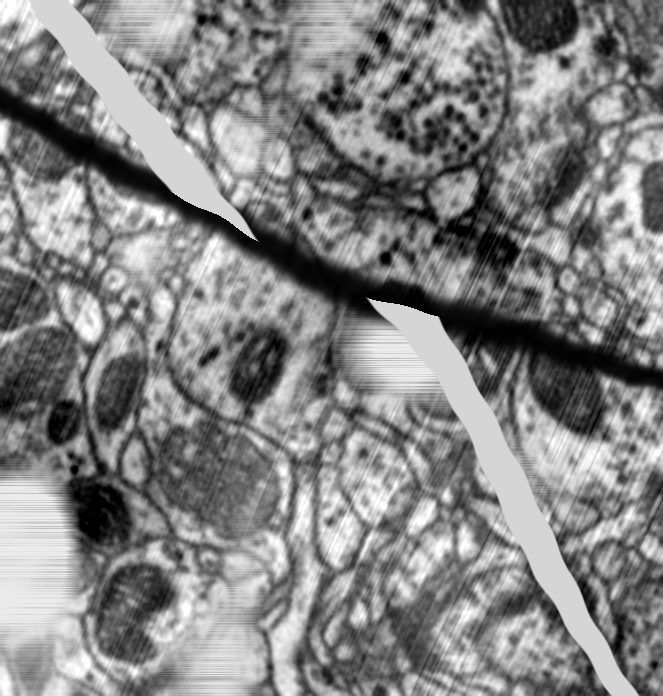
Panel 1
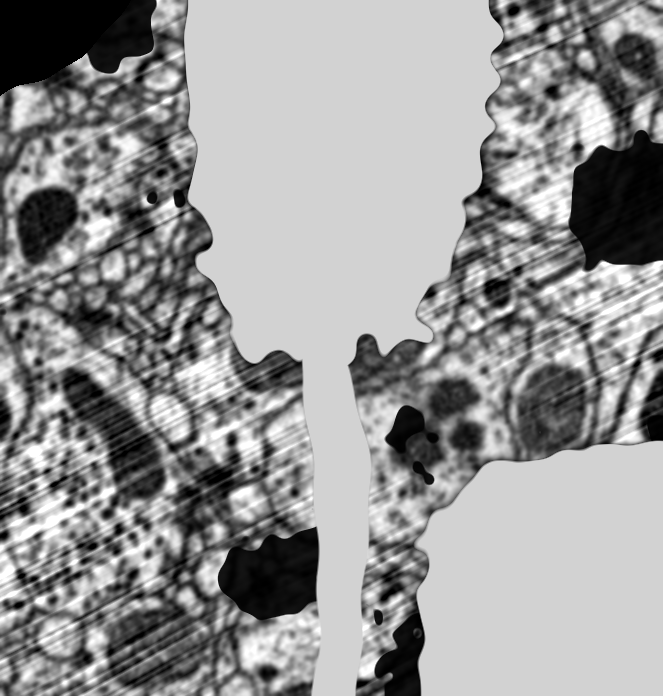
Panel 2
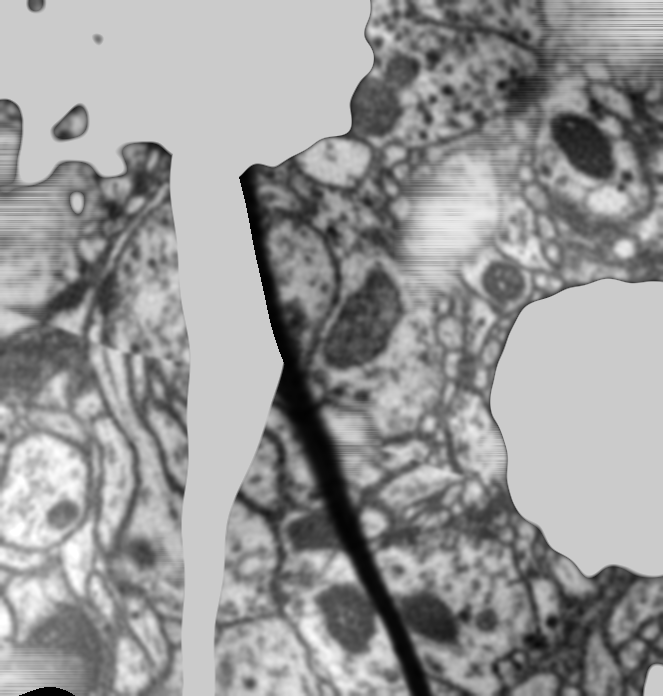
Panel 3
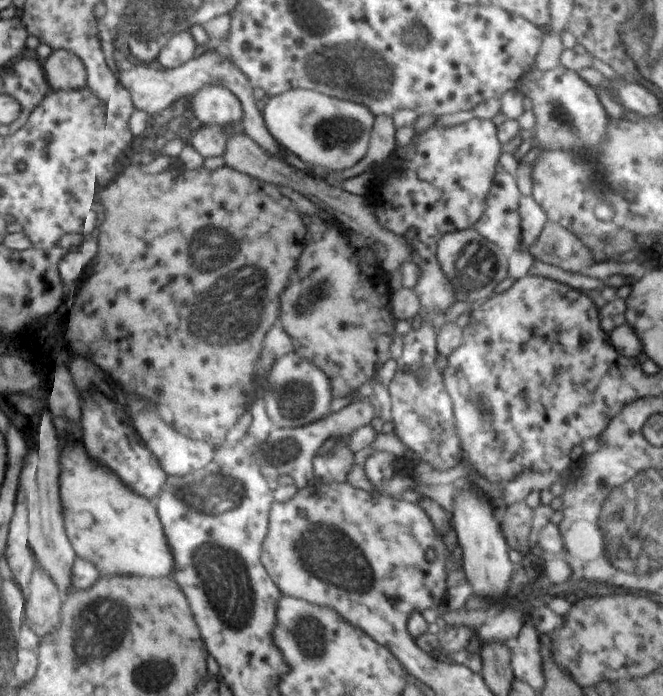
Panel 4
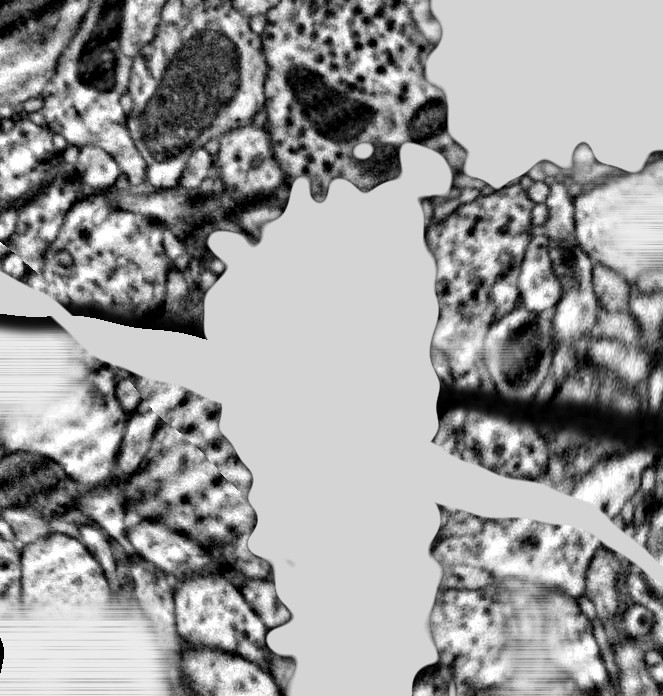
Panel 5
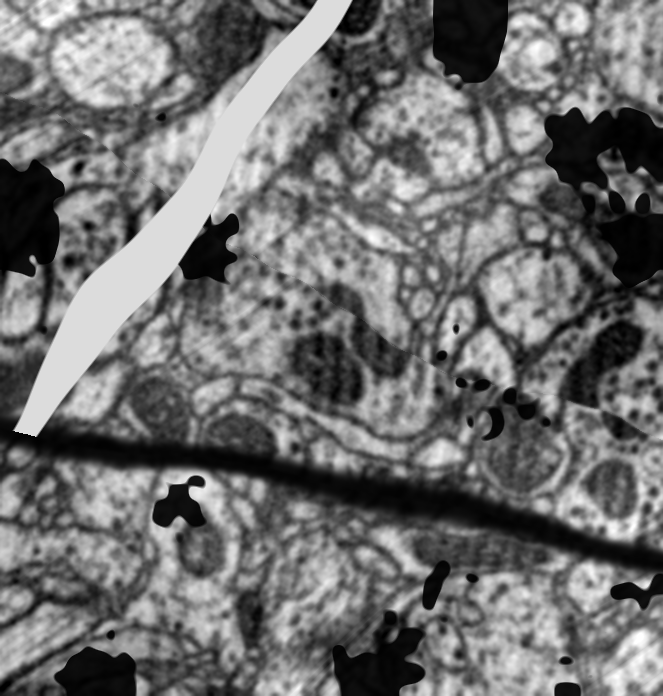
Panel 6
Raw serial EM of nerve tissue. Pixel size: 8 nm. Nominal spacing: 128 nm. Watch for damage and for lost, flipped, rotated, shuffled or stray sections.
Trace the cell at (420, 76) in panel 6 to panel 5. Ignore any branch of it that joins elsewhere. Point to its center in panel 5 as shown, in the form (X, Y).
(119, 274)

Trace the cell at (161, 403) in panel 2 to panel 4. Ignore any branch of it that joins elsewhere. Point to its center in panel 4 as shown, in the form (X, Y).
(326, 132)

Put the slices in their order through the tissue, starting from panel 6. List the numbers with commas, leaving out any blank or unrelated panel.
6, 5, 4, 3, 2, 1

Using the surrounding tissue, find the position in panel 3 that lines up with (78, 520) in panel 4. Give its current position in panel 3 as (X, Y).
(156, 567)

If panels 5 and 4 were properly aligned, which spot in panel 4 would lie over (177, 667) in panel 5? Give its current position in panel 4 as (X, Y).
(73, 514)

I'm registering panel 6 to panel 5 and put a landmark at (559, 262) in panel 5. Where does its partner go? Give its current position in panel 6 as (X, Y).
(469, 549)

